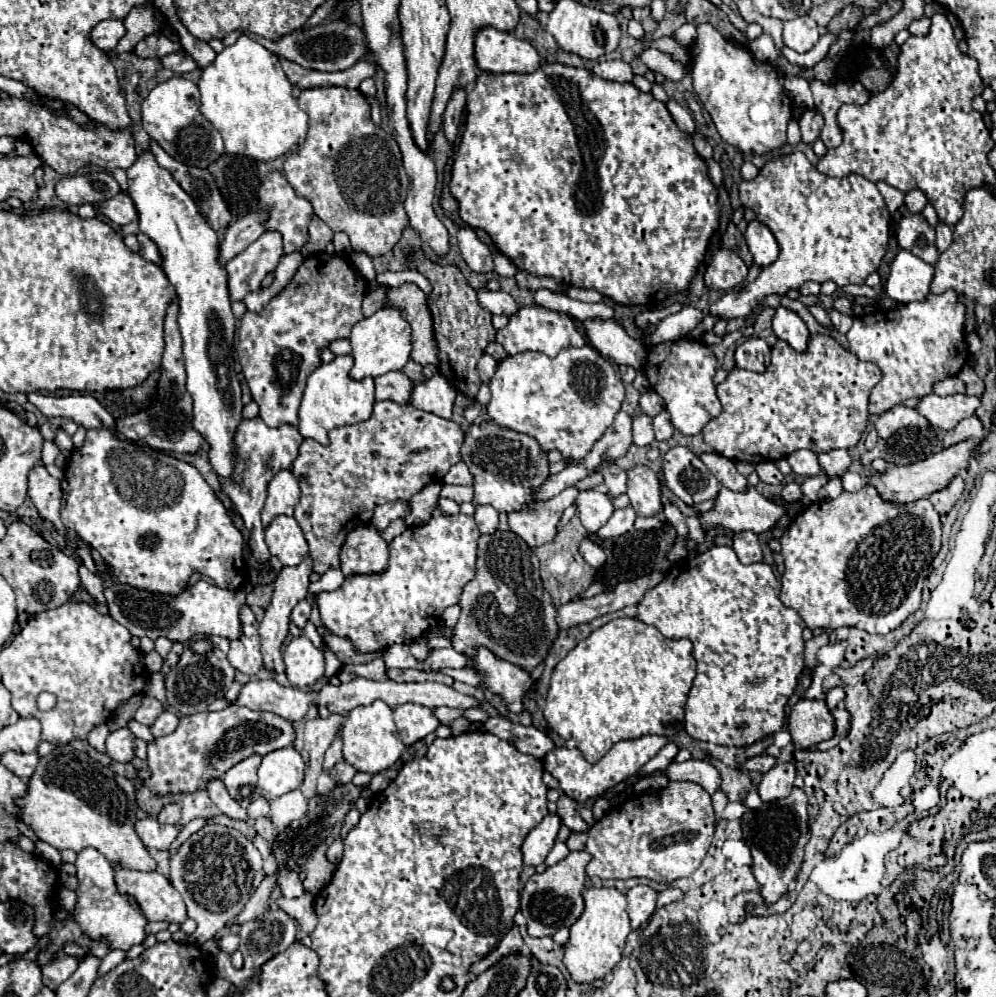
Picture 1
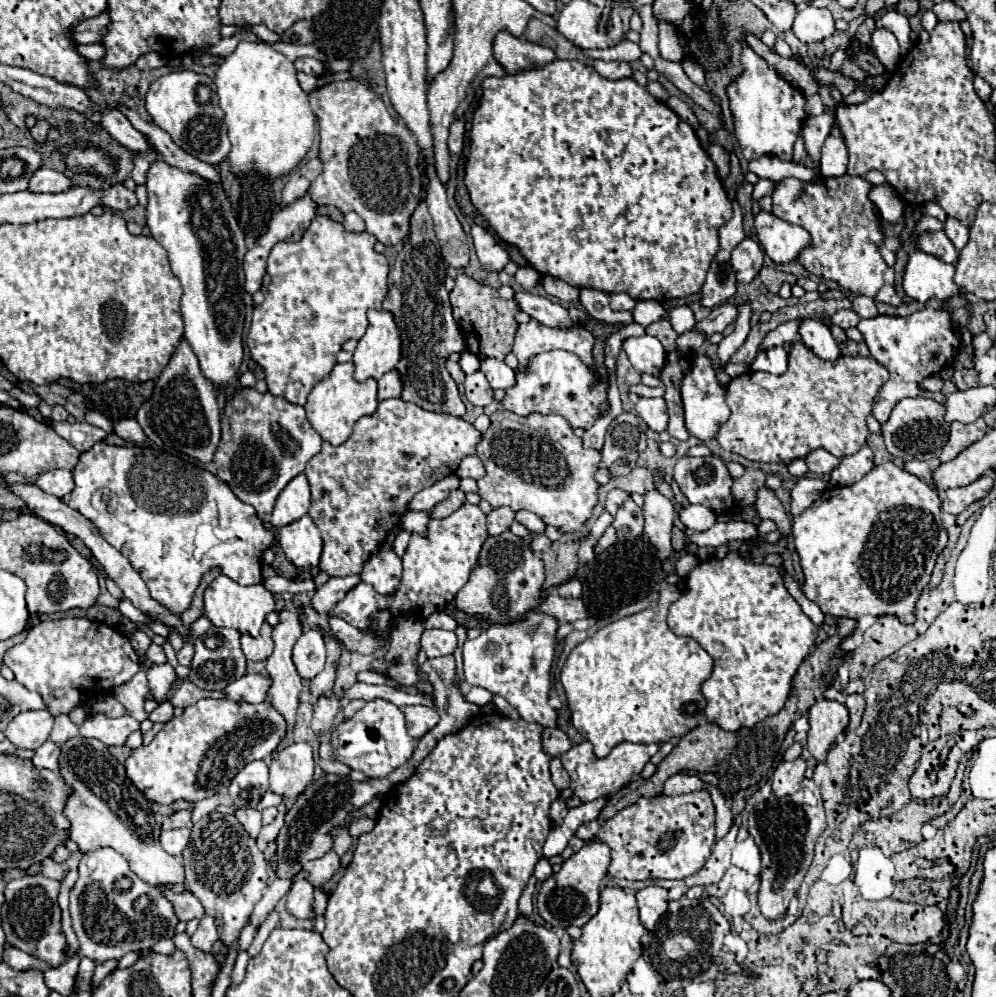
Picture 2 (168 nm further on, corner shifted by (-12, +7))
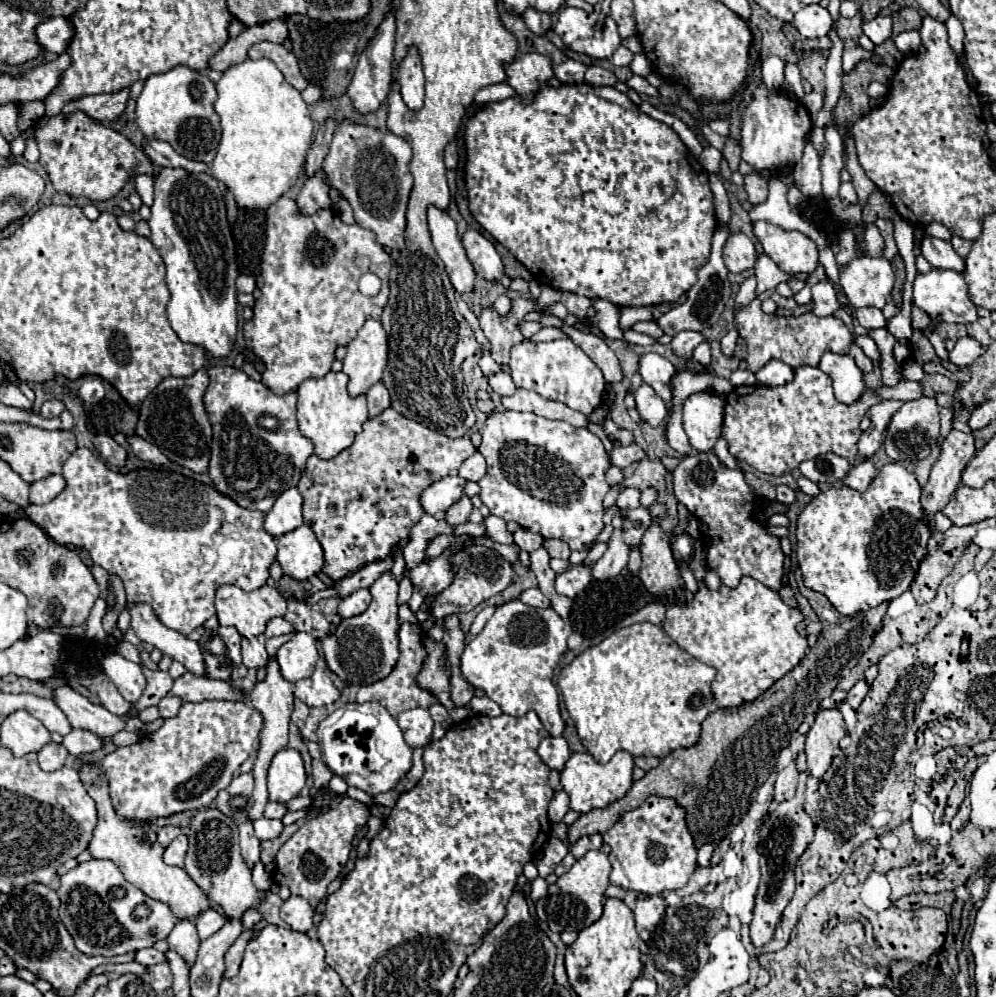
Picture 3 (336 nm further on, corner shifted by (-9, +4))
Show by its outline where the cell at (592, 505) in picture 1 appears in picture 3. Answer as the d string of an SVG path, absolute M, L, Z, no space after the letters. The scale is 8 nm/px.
M636 487L624 489L624 491L618 495L616 505L618 505L620 509L636 509L636 507L640 507L640 489L636 489Z

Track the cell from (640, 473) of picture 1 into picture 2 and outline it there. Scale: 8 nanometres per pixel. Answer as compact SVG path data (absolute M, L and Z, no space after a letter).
M657 488L647 490L645 504L643 504L643 516L645 516L645 536L649 536L649 542L657 548L659 558L665 560L673 548L671 548L671 528L673 528L673 516L675 508L673 502L663 496Z

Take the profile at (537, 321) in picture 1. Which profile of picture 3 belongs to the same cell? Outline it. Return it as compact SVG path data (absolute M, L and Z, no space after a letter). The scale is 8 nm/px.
M570 339L548 341L548 343L530 343L522 341L510 353L510 375L516 387L536 391L544 399L560 401L570 409L576 409L584 415L590 415L596 407L602 405L602 393L606 379L596 363Z

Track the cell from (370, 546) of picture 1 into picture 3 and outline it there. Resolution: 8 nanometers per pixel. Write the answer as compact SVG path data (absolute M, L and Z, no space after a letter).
M384 573L370 587L372 603L370 607L358 615L342 619L336 631L328 633L322 639L322 651L328 669L344 683L344 685L370 685L382 681L396 667L400 657L398 649L398 583L392 573Z

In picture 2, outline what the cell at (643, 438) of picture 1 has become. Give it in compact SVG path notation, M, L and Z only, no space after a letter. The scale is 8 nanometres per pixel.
M639 398L635 408L651 430L655 432L667 430L667 408L663 398Z

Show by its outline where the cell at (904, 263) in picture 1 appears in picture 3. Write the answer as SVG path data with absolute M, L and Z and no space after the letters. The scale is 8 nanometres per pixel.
M932 269L926 275L914 279L914 305L928 313L932 323L974 323L978 319L978 307L968 297L968 285L956 271Z

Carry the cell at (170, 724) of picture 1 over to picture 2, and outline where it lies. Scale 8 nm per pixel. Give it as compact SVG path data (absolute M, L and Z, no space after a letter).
M165 700L165 702L161 702L159 704L159 708L155 708L151 714L149 714L149 720L153 722L153 724L167 724L171 718L173 718L173 704L169 702L169 700Z

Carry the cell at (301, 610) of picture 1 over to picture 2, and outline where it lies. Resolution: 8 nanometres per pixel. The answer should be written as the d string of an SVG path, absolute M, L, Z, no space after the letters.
M343 576L343 578L329 578L329 582L325 582L321 588L315 590L313 598L311 598L311 606L319 612L319 614L329 614L333 610L333 606L343 600L343 596L357 586L361 580L359 576Z

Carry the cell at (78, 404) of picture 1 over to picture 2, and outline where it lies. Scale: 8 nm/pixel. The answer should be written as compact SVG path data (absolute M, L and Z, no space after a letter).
M121 418L121 420L113 422L113 430L119 438L123 438L129 444L141 444L145 440L143 430L139 428L137 420L133 420L133 418Z

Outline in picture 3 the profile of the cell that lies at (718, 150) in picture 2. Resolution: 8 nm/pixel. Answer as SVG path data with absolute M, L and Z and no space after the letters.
M708 145L708 147L704 147L704 151L702 151L702 155L700 155L700 165L708 171L708 173L718 173L718 169L720 169L720 159L722 159L722 153L718 151L718 149L714 149L712 145Z

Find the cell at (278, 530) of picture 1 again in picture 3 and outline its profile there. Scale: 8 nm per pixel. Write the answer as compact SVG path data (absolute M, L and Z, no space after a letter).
M302 525L282 537L278 537L278 563L284 575L306 581L320 573L324 567L324 553L308 525Z

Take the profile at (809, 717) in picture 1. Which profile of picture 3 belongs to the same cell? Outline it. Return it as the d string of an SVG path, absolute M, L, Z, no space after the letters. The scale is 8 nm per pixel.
M838 709L820 711L806 735L806 757L812 777L822 777L828 771L842 737L846 737L842 713Z

